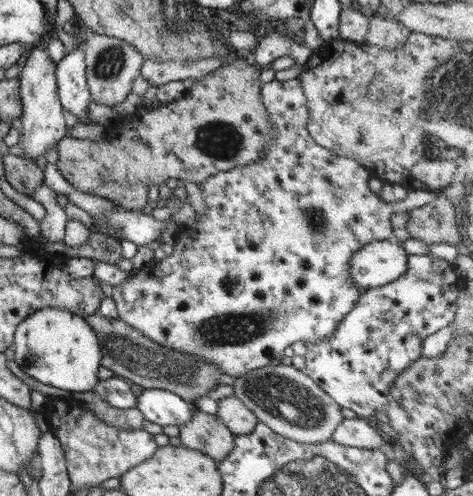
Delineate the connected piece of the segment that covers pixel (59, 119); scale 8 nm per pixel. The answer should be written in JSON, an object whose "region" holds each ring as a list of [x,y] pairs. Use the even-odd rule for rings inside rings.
{"region":[[[34,47],[26,51],[24,66],[17,76],[22,116],[16,125],[20,131],[18,146],[22,148],[22,158],[30,162],[36,163],[48,148],[52,148],[52,144],[57,144],[60,138],[66,136],[70,122],[59,103],[55,72],[55,65],[50,62],[46,50]]]}

